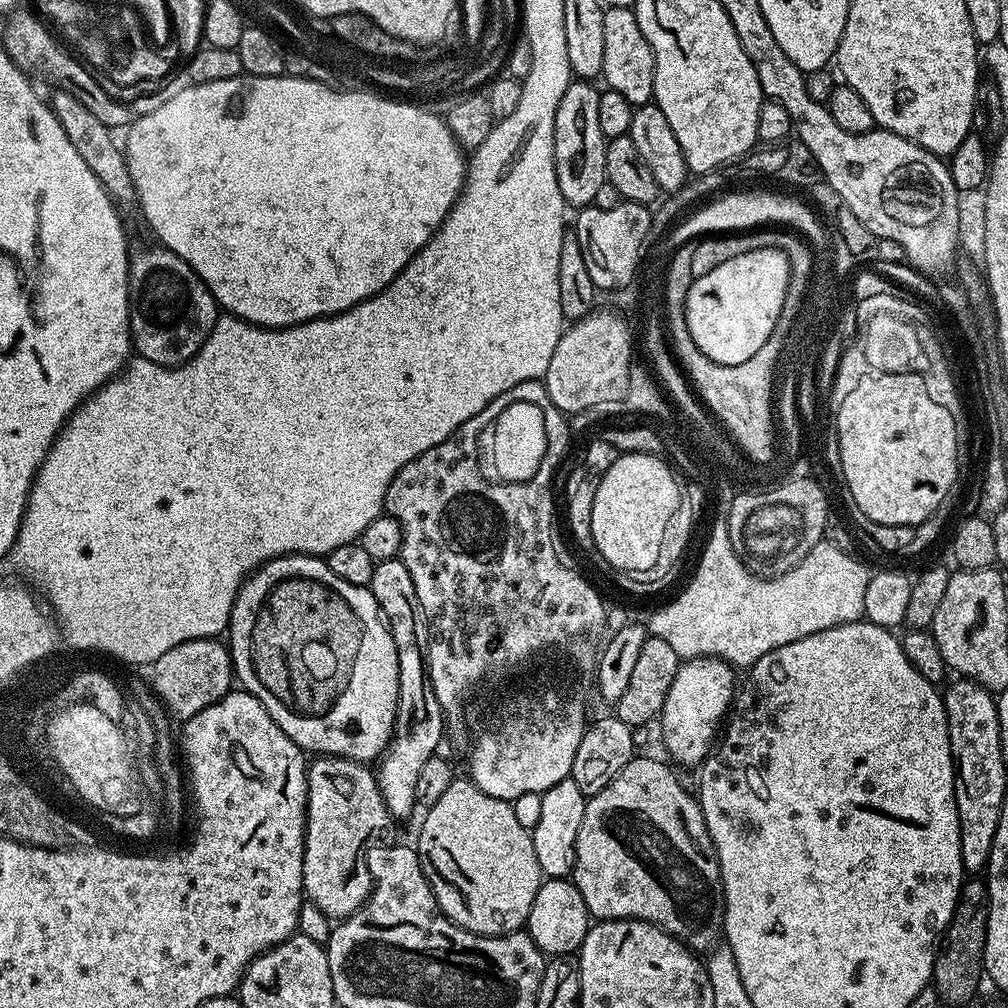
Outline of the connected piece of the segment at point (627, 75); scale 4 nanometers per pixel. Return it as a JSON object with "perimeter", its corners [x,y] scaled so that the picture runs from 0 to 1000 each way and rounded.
{"perimeter":[[[600,7],[597,18],[597,30],[601,37],[597,54],[597,79],[608,91],[617,93],[621,101],[629,105],[644,102],[649,96],[649,50],[645,42],[641,42],[641,34],[637,34],[637,26],[633,26],[630,11],[625,8]]]}

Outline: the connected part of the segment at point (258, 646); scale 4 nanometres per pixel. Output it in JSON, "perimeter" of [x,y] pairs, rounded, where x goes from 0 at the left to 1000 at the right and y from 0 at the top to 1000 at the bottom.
{"perimeter":[[[277,552],[258,561],[249,571],[239,579],[224,624],[224,638],[230,648],[230,661],[233,674],[241,686],[248,688],[272,712],[272,716],[303,747],[318,750],[338,750],[353,754],[357,758],[376,755],[389,731],[389,721],[393,715],[395,700],[395,645],[391,641],[389,627],[371,593],[368,582],[351,581],[339,577],[331,565],[327,565],[324,555],[315,552]]]}

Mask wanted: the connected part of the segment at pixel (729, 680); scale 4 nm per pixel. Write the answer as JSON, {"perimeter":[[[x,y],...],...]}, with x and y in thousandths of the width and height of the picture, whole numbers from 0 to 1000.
{"perimeter":[[[692,651],[688,655],[679,655],[669,669],[669,677],[665,677],[653,719],[659,725],[660,744],[673,757],[693,760],[707,745],[708,735],[732,683],[732,674],[726,667],[729,667],[727,660],[719,655],[711,655],[708,651]]]}

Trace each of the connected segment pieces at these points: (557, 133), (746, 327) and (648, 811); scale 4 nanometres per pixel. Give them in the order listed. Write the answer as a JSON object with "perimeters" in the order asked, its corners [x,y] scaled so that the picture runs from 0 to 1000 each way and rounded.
{"perimeters":[[[[568,78],[567,84],[558,93],[554,113],[550,117],[550,161],[554,173],[554,188],[558,188],[561,203],[574,208],[586,203],[593,192],[593,185],[601,182],[601,136],[593,122],[593,97],[596,93],[590,82]]],[[[746,246],[740,252],[732,252],[732,256],[724,256],[724,260],[716,260],[704,268],[704,272],[690,275],[688,284],[685,284],[685,292],[681,296],[681,323],[685,323],[685,335],[688,335],[692,347],[700,351],[708,359],[720,364],[730,364],[742,355],[748,355],[757,340],[764,335],[770,316],[776,308],[780,296],[782,277],[786,269],[782,263],[782,254],[773,246]]],[[[628,749],[627,754],[609,773],[593,788],[582,791],[579,807],[577,808],[577,819],[573,819],[573,831],[571,832],[571,857],[567,860],[565,870],[571,882],[577,887],[577,895],[581,895],[584,910],[592,914],[597,913],[640,913],[649,919],[653,919],[659,925],[664,925],[670,933],[676,933],[683,940],[691,946],[701,945],[711,939],[716,929],[718,919],[718,876],[714,870],[712,851],[708,843],[708,835],[704,835],[704,827],[700,823],[700,812],[696,812],[694,795],[679,783],[679,778],[658,758],[647,750]]]]}

